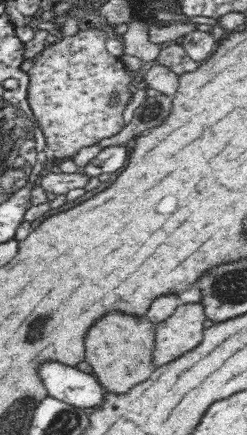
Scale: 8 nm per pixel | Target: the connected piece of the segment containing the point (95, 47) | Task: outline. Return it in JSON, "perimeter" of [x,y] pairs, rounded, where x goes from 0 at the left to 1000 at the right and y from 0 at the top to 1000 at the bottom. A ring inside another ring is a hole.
{"perimeter":[[[413,57],[356,71],[328,69],[312,80],[259,83],[243,97],[194,103],[142,129],[142,147],[109,166],[109,232],[146,274],[142,297],[158,297],[138,301],[138,313],[174,313],[174,324],[190,322],[190,343],[206,343],[227,366],[291,363],[324,343],[413,331],[417,320],[474,310],[506,287],[498,255],[538,225],[522,202],[563,186],[518,163],[490,131],[441,124],[425,94],[433,76]]]}

